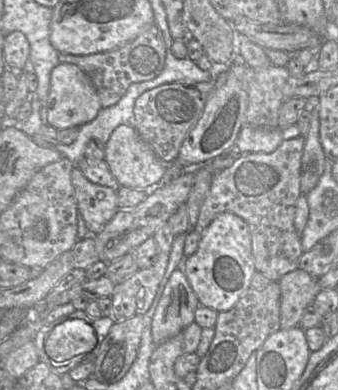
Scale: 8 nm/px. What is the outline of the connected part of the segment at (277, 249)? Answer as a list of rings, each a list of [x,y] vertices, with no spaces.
[[[302,136],[284,139],[274,152],[240,155],[229,167],[214,173],[194,226],[196,231],[203,231],[218,214],[224,212],[241,218],[249,228],[254,267],[271,281],[279,281],[285,274],[297,270],[303,253],[301,236],[294,227],[296,201],[302,194],[300,168],[303,147]]]

